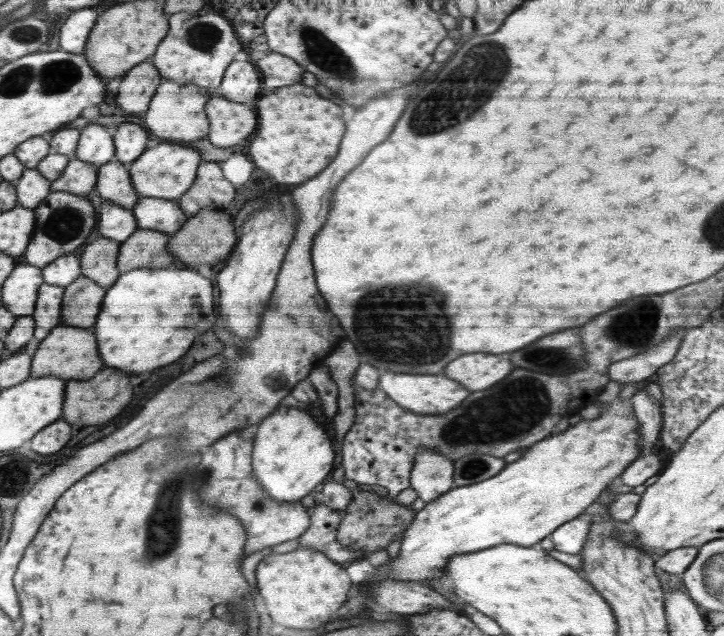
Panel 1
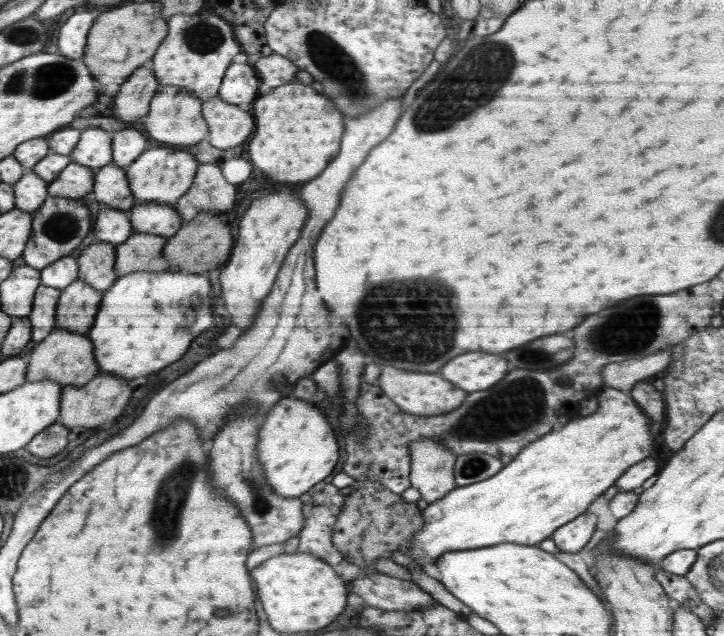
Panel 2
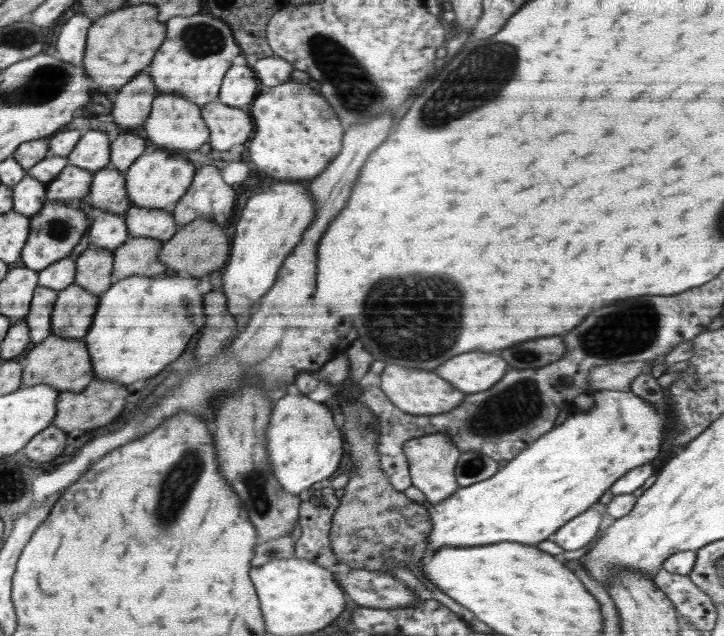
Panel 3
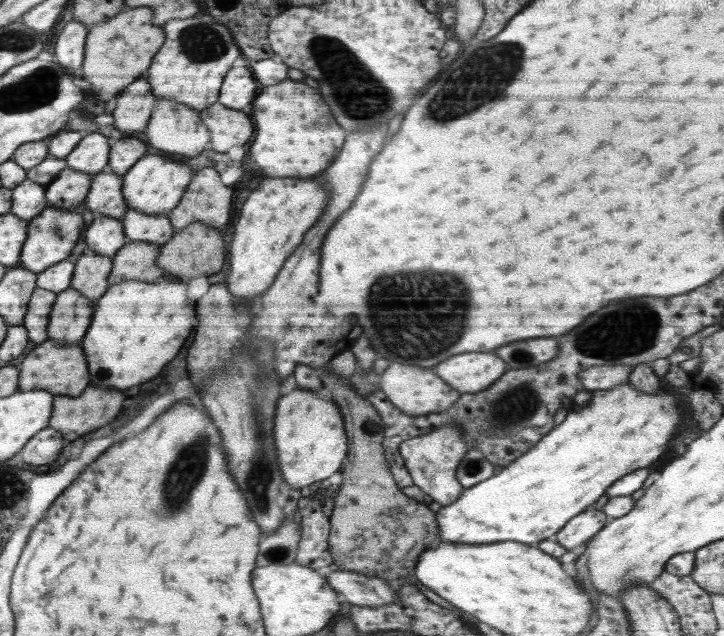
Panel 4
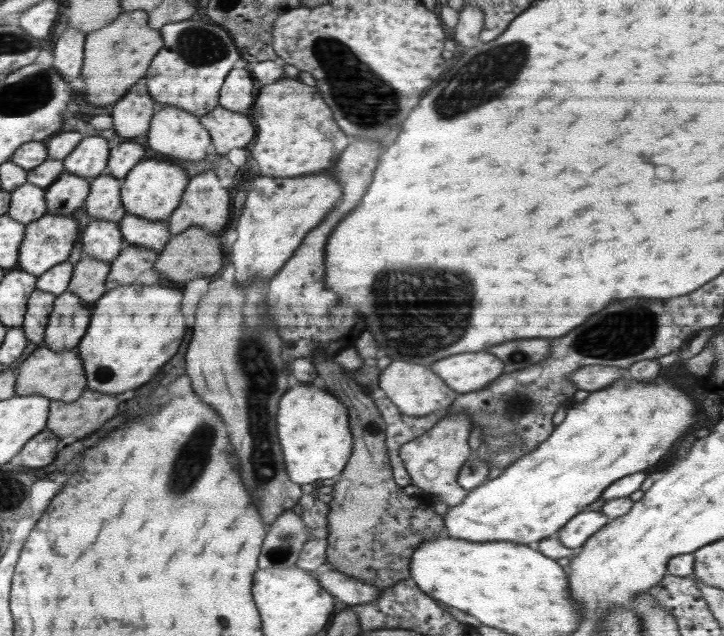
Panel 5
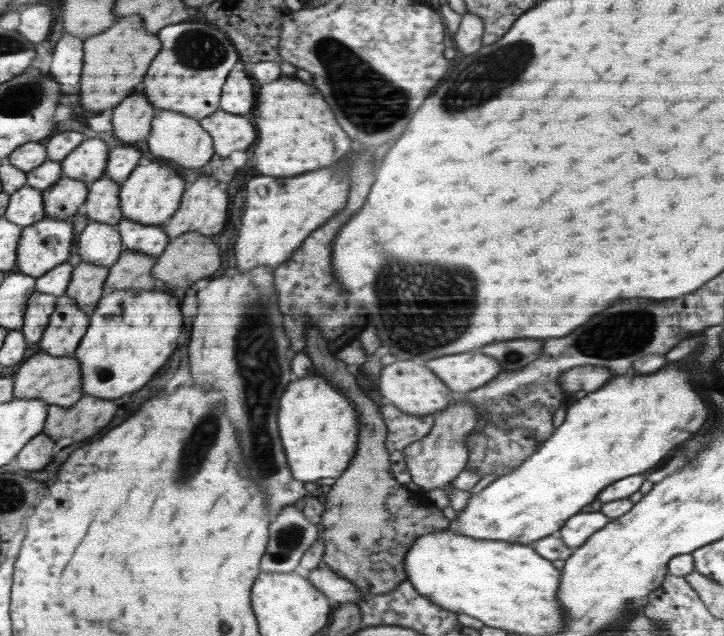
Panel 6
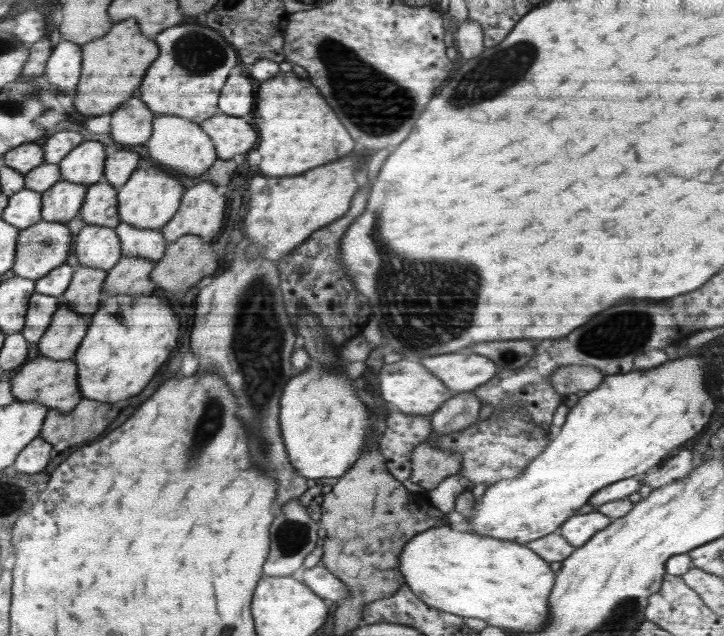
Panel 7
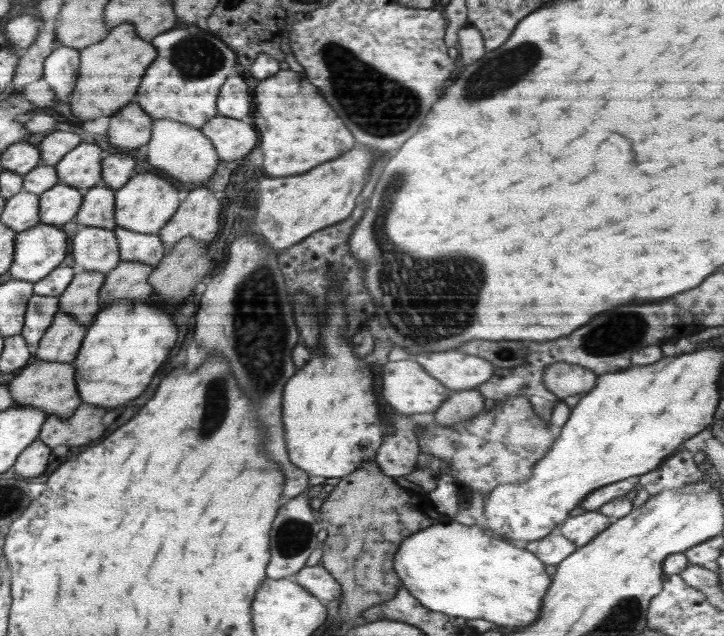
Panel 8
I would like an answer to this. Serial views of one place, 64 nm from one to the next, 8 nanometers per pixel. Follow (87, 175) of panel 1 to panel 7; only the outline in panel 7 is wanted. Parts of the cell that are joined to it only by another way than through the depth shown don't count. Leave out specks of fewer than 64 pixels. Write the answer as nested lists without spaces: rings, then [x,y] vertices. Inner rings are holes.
[[[60,180],[41,194],[41,217],[46,222],[68,223],[80,212],[87,188]]]

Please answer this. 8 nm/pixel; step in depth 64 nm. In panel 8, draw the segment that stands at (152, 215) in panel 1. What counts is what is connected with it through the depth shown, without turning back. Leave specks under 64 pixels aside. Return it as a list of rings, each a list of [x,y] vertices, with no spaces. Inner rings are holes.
[[[116,226],[113,231],[119,244],[119,257],[122,261],[141,261],[155,267],[164,258],[166,249],[157,233],[142,234],[121,226]]]

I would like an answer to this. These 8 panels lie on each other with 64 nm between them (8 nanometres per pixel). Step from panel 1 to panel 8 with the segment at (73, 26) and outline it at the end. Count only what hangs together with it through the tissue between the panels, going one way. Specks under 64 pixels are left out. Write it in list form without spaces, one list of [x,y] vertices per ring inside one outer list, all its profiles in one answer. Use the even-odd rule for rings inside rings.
[[[62,46],[56,47],[43,62],[43,75],[57,100],[66,100],[74,90],[78,78],[80,51]]]

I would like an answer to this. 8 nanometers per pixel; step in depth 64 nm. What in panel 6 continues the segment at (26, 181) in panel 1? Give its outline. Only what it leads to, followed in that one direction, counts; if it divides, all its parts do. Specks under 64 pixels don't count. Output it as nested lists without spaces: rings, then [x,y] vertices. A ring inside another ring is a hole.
[[[25,185],[10,195],[4,216],[18,226],[27,227],[45,217],[42,191]]]

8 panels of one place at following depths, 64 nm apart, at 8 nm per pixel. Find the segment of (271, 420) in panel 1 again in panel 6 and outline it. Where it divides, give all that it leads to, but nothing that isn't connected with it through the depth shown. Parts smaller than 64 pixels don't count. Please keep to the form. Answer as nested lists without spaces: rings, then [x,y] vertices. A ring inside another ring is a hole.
[[[320,374],[298,378],[288,384],[279,401],[277,425],[292,476],[297,481],[315,482],[319,478],[338,478],[348,468],[357,451],[359,420],[354,404]]]

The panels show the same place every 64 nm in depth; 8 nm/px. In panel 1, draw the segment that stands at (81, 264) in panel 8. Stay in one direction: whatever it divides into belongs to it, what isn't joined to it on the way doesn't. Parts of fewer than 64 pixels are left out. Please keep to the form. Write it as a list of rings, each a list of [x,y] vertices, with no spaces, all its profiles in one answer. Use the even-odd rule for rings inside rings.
[[[105,201],[100,212],[96,214],[98,227],[93,237],[104,237],[124,242],[138,230],[132,209]]]

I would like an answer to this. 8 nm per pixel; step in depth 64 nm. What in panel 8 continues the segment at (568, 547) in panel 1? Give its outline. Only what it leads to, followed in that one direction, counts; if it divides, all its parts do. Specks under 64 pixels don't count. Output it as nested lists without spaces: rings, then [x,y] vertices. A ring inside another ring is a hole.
[[[588,511],[580,516],[568,518],[557,531],[571,540],[577,547],[586,546],[597,534],[611,525],[611,520],[597,511]]]

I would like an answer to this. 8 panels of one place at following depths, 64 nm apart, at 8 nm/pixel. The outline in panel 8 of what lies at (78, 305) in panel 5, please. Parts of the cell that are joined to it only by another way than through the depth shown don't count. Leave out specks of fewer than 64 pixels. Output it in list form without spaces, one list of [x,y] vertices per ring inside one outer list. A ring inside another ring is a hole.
[[[58,311],[40,339],[33,358],[71,364],[77,357],[86,333],[86,326],[78,324],[69,314]]]

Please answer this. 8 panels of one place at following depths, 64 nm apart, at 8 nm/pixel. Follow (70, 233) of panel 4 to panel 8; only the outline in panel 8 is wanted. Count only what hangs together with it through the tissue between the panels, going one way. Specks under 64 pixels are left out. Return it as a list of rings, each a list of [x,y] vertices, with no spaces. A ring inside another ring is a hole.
[[[38,223],[17,233],[14,258],[8,272],[11,278],[38,282],[66,258],[68,240],[62,226]]]

